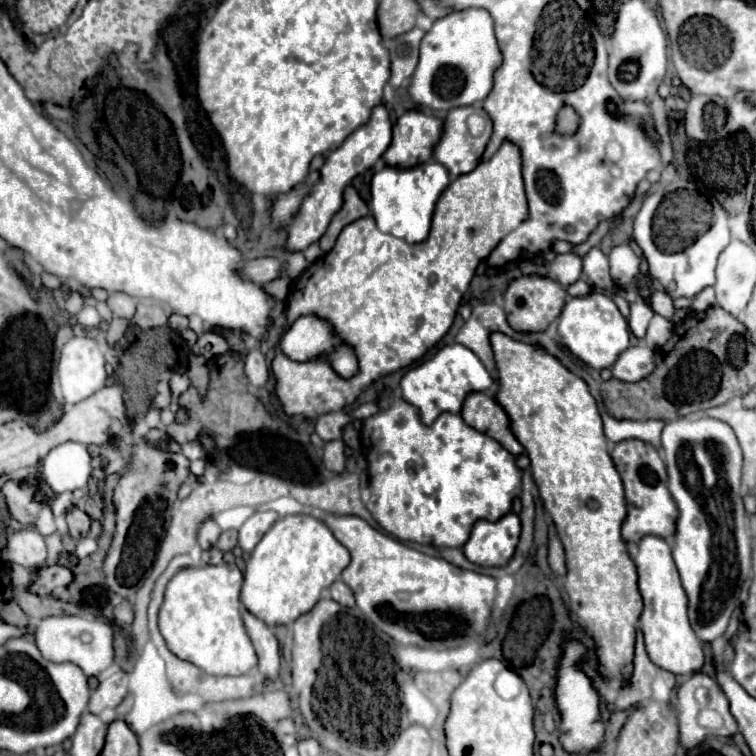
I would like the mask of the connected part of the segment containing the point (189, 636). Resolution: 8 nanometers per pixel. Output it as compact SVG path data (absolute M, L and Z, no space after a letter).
M232 563L184 567L166 585L158 629L172 653L212 675L242 675L258 665L240 617L242 571Z

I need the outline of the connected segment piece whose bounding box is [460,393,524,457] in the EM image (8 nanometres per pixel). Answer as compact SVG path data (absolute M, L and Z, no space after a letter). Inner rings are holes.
M470 393L462 407L462 419L476 431L490 435L512 455L522 455L524 447L510 429L510 419L502 405L486 393Z

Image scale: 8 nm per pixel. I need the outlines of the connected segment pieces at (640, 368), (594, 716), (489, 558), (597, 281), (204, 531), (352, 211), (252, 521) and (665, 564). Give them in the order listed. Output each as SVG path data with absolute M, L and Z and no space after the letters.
M634 345L634 347L628 347L612 365L612 375L620 381L636 383L648 377L652 369L654 369L654 351L644 345Z
M566 641L564 653L558 663L558 687L556 687L556 701L558 711L562 715L560 723L560 739L566 751L570 753L590 753L596 751L598 745L604 739L604 725L600 721L600 709L598 709L598 693L592 687L592 681L576 667L582 655L586 653L584 645L580 641Z
M514 513L504 515L496 523L480 521L474 525L464 555L480 567L504 567L516 549L520 537L520 519Z
M592 247L582 259L584 259L584 275L608 297L614 297L618 289L608 273L608 257L600 251L600 247Z
M206 517L202 523L200 523L200 527L198 527L198 545L202 547L202 549L210 549L216 541L218 541L218 537L220 537L220 533L222 533L222 529L218 527L218 523L214 521L214 517Z
M348 185L348 187L344 189L344 205L342 205L342 209L336 213L336 217L332 217L332 221L330 221L330 225L328 225L328 231L326 231L324 237L320 239L322 251L328 253L328 251L334 247L334 243L336 243L336 239L338 239L338 233L340 233L348 223L352 223L352 221L356 221L356 219L360 219L360 217L366 217L366 215L368 215L368 205L366 205L366 201L358 195L358 191L356 191L352 185Z
M258 511L254 513L238 531L238 545L244 553L250 553L260 537L272 527L272 523L278 519L278 513L274 511Z
M644 537L640 541L640 553L634 559L638 571L638 589L644 599L644 611L640 615L640 629L644 633L646 651L654 665L674 673L698 673L704 665L702 643L692 633L688 623L688 599L680 585L680 575L672 559L670 545L660 537Z

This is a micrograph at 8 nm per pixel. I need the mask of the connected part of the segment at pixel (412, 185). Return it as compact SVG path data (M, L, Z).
M424 163L412 169L396 169L384 167L374 173L370 183L370 207L372 215L384 233L392 233L396 237L406 239L408 243L420 243L428 237L432 213L440 193L448 187L450 175L440 163Z

